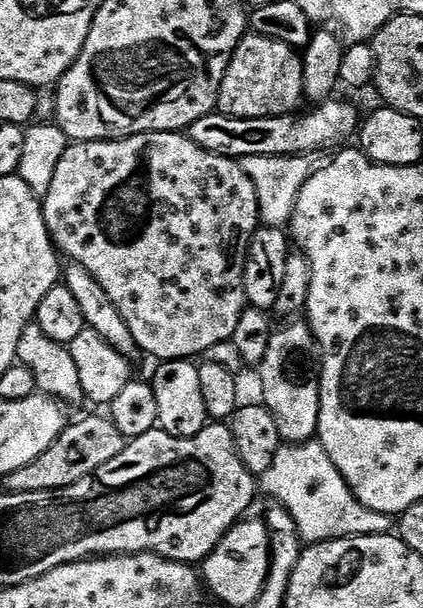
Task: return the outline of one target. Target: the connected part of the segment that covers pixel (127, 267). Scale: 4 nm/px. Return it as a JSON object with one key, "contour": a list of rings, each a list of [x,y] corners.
{"contour":[[[185,132],[177,133],[137,133],[131,137],[122,137],[118,141],[80,141],[71,143],[64,151],[64,159],[56,166],[56,176],[52,178],[52,191],[42,201],[44,223],[54,241],[59,254],[70,256],[69,260],[82,269],[86,269],[108,291],[108,299],[116,303],[116,311],[120,311],[120,319],[128,323],[128,331],[132,331],[132,339],[136,339],[139,350],[150,357],[158,357],[163,361],[184,361],[198,359],[216,343],[224,343],[233,338],[236,323],[240,323],[240,315],[248,308],[244,291],[244,263],[246,248],[250,246],[250,236],[260,228],[256,187],[252,187],[252,179],[244,175],[241,164],[233,157],[216,155],[204,147],[200,147]]]}

